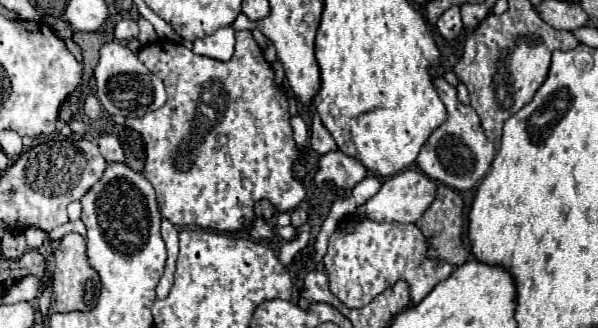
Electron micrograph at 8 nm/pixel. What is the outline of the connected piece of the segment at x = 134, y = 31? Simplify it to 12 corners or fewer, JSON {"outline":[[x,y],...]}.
{"outline":[[131,19],[115,27],[115,39],[129,41],[139,35],[139,27]]}

